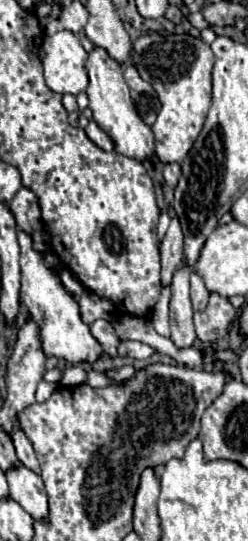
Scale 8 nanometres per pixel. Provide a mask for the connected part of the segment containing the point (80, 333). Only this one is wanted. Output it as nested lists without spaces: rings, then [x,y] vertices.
[[[26,231],[18,233],[20,241],[20,269],[22,269],[22,283],[20,283],[20,305],[26,309],[28,319],[32,319],[38,327],[38,337],[42,343],[42,351],[46,357],[62,357],[68,363],[90,361],[94,363],[102,355],[102,345],[92,337],[88,325],[82,323],[78,303],[70,297],[64,289],[60,279],[54,271],[46,265],[42,253],[32,247],[32,235]]]

